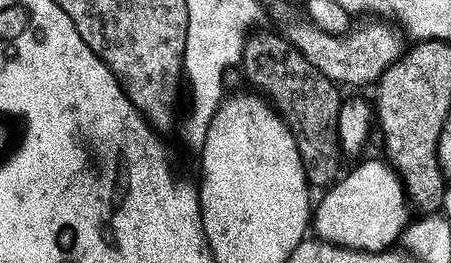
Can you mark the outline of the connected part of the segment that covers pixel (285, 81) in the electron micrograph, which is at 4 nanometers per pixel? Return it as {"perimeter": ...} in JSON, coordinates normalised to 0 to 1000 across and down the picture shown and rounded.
{"perimeter":[[[614,171],[623,202],[605,202],[605,232],[623,217],[623,247],[614,262],[579,262],[579,247],[552,247],[552,274],[541,285],[563,342],[576,346],[601,388],[608,414],[632,456],[632,479],[645,498],[663,574],[665,612],[674,627],[676,673],[705,719],[732,711],[754,669],[752,605],[756,605],[749,544],[747,471],[754,407],[761,388],[749,312],[736,308],[707,255],[685,243],[685,228],[654,186],[632,217],[632,179]]]}

